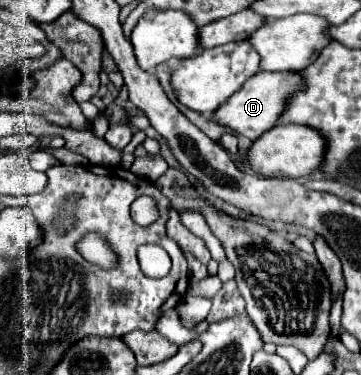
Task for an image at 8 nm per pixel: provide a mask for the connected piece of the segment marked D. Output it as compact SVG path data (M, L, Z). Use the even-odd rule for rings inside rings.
M259 71L253 77L249 77L247 83L239 91L235 91L225 103L221 103L221 107L217 107L217 111L213 113L213 121L217 125L227 127L229 131L233 131L237 135L245 135L245 137L249 137L253 141L263 131L277 125L277 119L279 119L279 115L281 115L281 111L285 107L285 101L297 89L301 89L301 79L293 71L285 71L285 73Z

